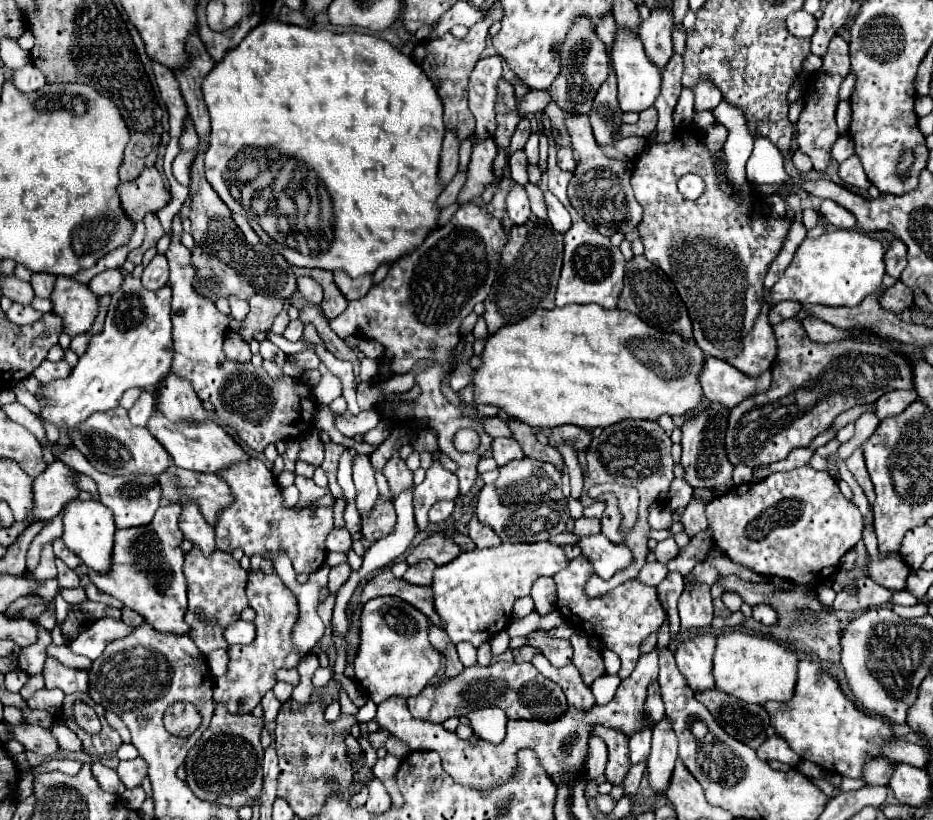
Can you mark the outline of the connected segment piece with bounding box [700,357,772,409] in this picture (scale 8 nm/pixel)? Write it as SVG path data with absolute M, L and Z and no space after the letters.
M710 357L704 365L700 381L702 381L704 397L708 401L714 401L724 405L726 409L732 409L740 405L746 397L766 393L772 383L772 373L768 369L758 377L750 377L738 371L736 367L728 365L726 361Z

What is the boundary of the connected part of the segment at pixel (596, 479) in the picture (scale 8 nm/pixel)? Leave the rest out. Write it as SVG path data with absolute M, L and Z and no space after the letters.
M620 421L618 425L610 425L610 429L604 429L600 437L594 437L590 447L586 449L586 477L584 493L580 497L580 503L584 507L594 503L586 501L586 491L598 483L632 485L640 491L638 521L634 525L632 537L624 539L624 545L630 545L630 549L648 549L648 513L652 507L658 507L666 499L668 487L674 479L674 461L670 457L670 447L670 437L656 421Z

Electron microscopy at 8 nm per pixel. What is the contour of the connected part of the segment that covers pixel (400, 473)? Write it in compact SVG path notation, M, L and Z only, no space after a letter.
M398 453L392 455L392 459L386 463L386 467L382 471L388 479L392 499L396 499L404 489L410 489L414 485L412 483L412 471L406 467L406 463L402 459L398 459Z

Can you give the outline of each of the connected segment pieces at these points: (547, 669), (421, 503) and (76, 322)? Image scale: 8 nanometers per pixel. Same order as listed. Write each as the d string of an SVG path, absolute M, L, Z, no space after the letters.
M536 653L530 663L532 663L546 679L554 681L556 685L560 685L562 691L566 693L568 703L574 705L576 709L588 711L588 709L595 704L595 699L590 687L584 685L578 669L576 669L572 663L566 665L566 667L562 667L562 669L558 669L558 667L552 667L550 661L548 661L542 653Z
M438 461L426 471L424 483L414 487L414 515L418 531L424 531L428 521L430 507L440 499L456 499L458 497L458 479L454 473L446 471Z
M58 277L50 301L54 315L62 319L62 333L76 337L90 331L98 315L98 299L86 285L70 277Z

